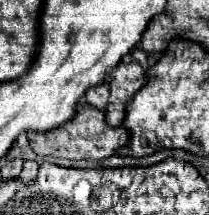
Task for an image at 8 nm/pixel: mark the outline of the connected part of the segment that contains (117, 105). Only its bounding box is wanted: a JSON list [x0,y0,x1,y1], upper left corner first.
[105,62,147,126]

